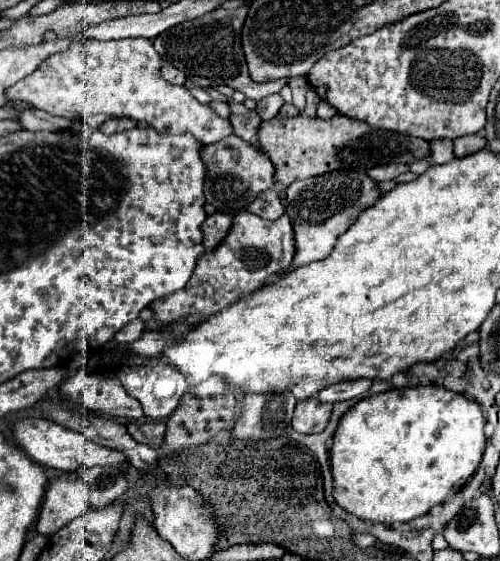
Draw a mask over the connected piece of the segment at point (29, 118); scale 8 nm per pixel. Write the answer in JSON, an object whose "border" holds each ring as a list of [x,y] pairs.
{"border":[[[25,109],[19,117],[23,129],[27,131],[65,131],[69,129],[71,121],[57,117],[57,115],[49,115],[47,111],[41,109]]]}

